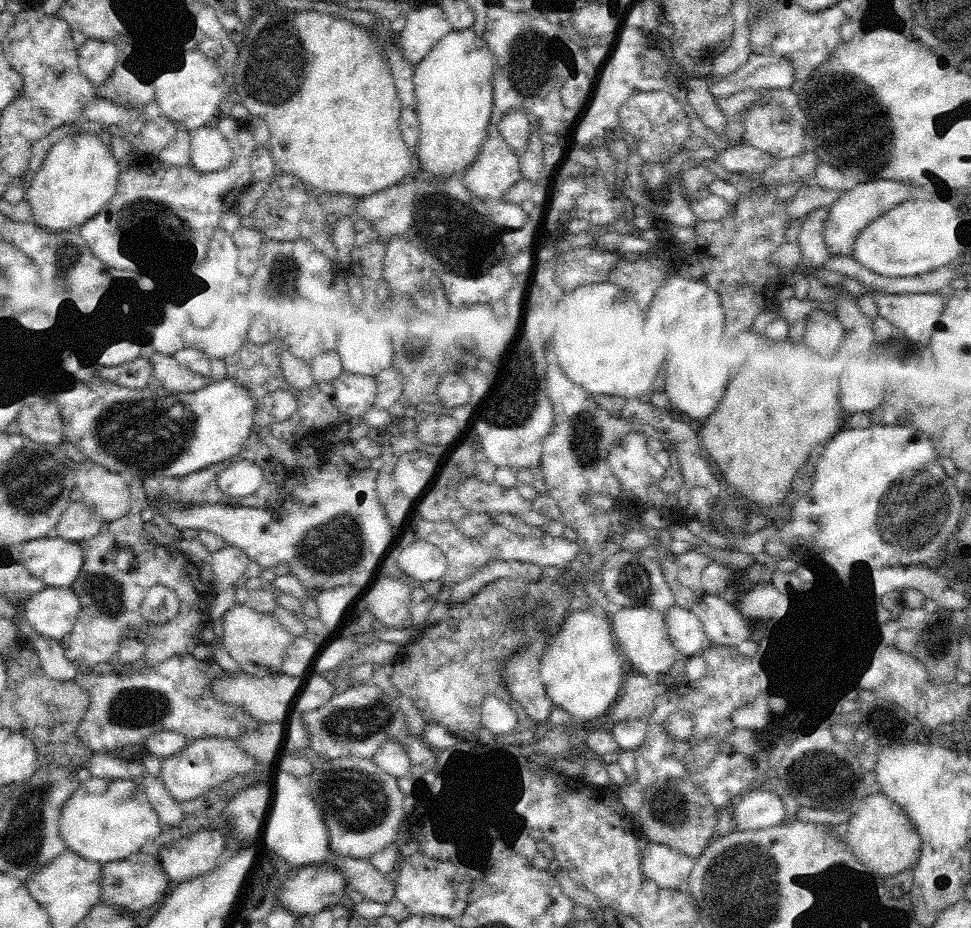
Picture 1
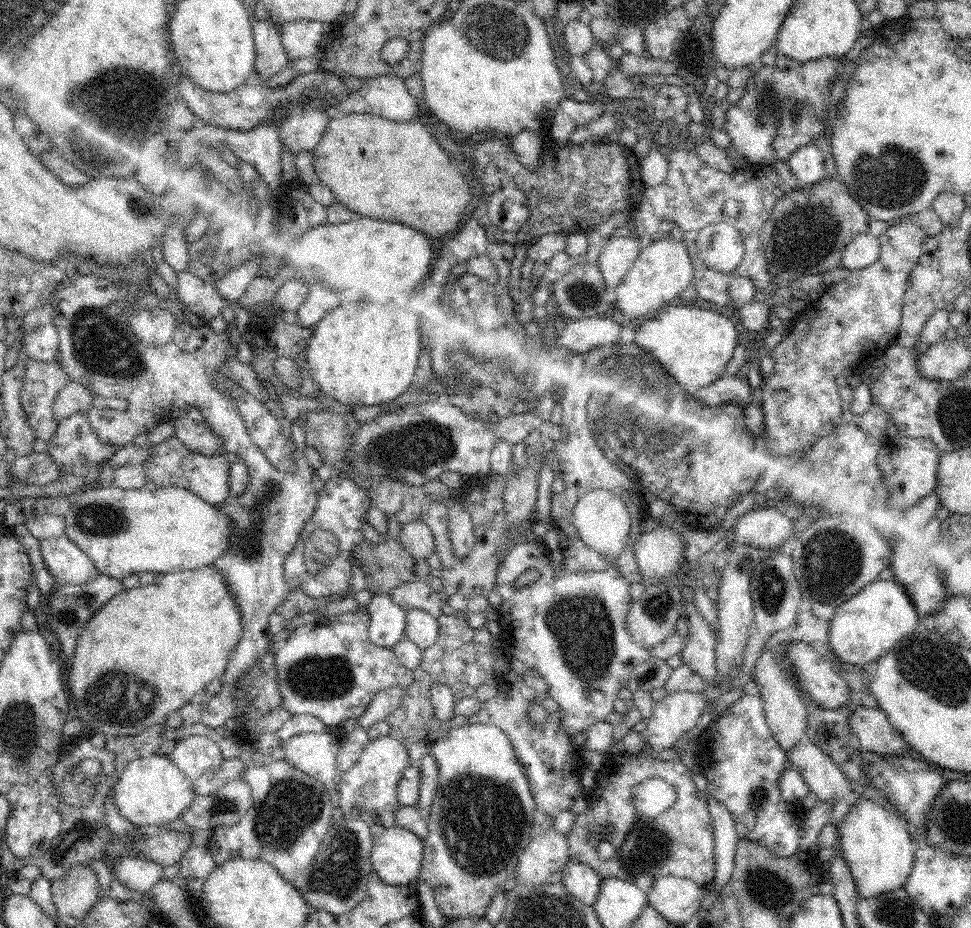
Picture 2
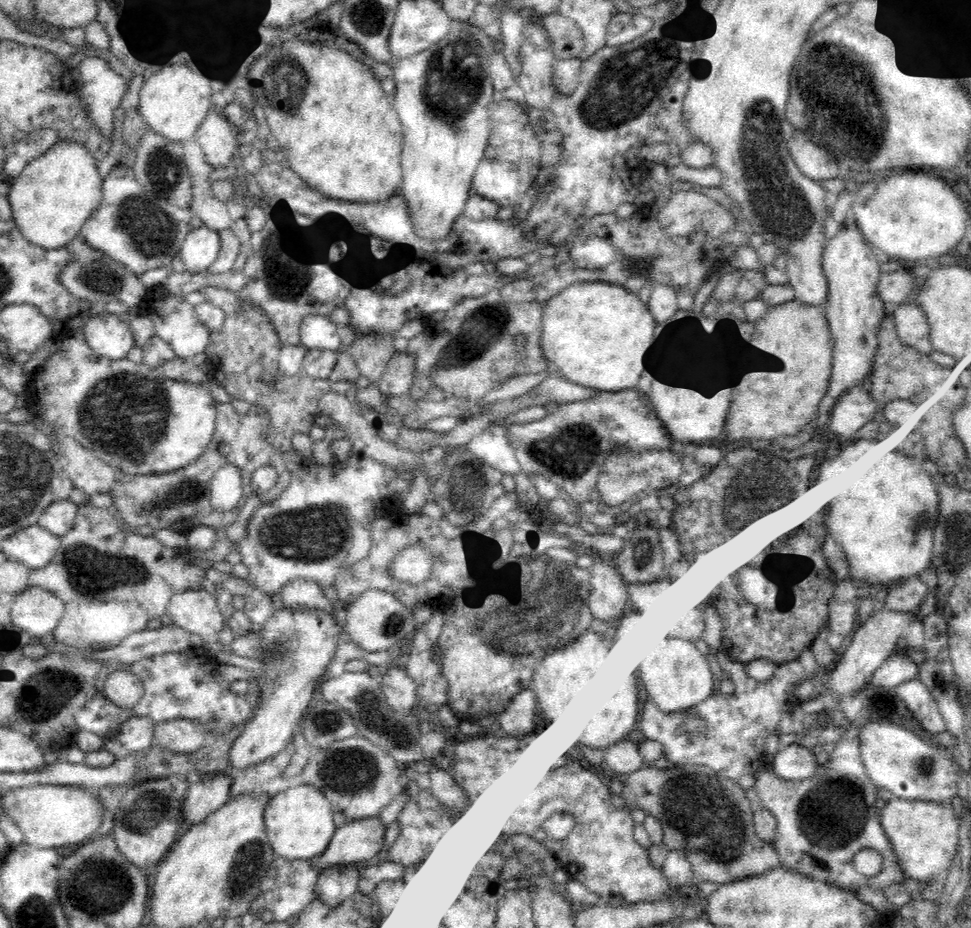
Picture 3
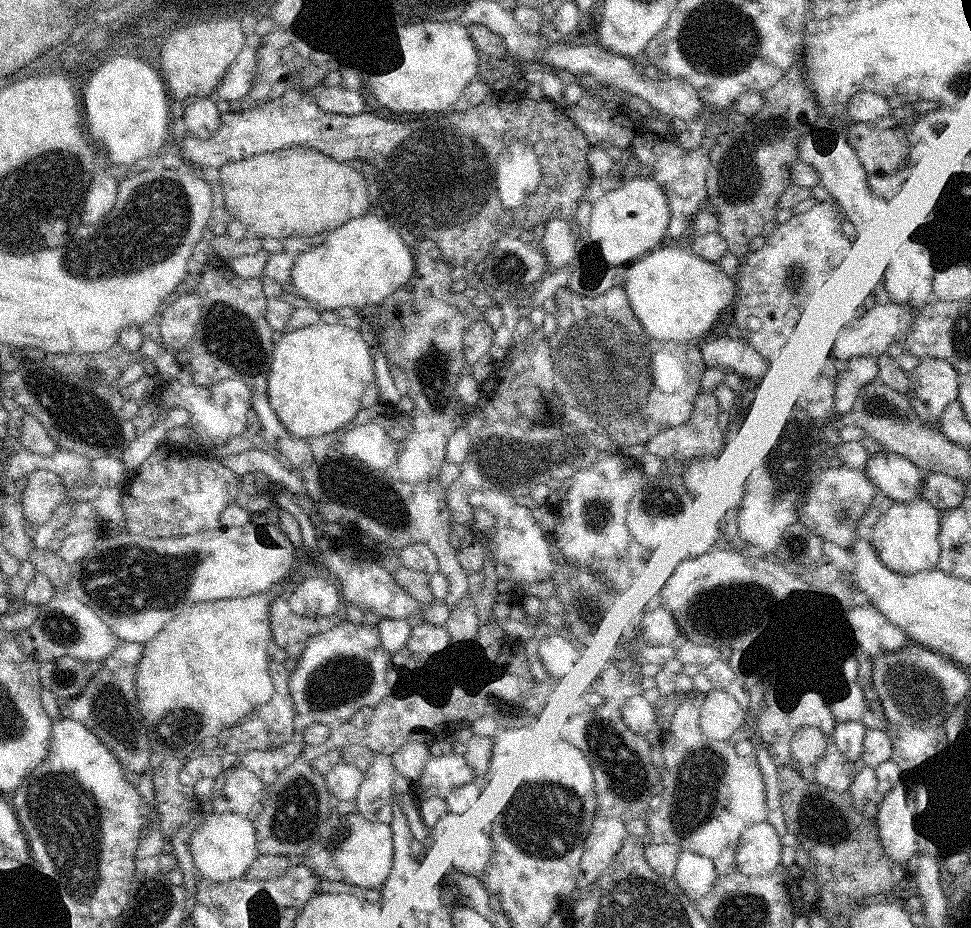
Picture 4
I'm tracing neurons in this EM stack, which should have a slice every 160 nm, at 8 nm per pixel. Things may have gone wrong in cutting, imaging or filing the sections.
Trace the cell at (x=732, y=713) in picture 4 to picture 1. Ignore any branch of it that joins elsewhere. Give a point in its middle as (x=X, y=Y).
(x=257, y=641)

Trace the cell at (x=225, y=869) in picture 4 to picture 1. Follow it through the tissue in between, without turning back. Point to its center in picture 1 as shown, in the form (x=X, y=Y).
(x=188, y=88)

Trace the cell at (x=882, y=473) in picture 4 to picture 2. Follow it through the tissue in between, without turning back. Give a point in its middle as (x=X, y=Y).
(x=912, y=568)

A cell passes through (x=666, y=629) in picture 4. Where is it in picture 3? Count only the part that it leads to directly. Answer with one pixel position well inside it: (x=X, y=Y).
(x=299, y=594)

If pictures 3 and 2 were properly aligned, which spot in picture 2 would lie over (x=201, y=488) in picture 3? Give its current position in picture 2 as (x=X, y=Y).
(x=545, y=742)

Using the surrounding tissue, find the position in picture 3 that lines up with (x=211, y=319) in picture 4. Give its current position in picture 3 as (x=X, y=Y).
(x=679, y=244)

